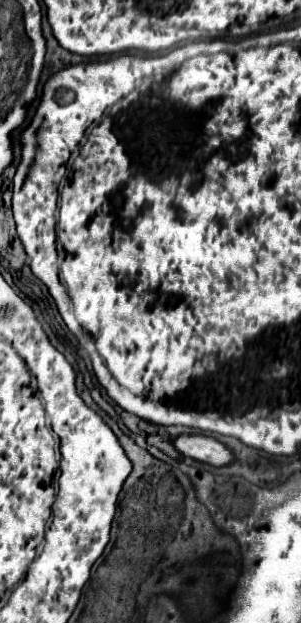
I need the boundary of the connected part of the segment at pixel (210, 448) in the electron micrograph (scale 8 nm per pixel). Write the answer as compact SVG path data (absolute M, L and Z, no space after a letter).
M181 435L173 441L173 445L183 455L209 463L213 467L227 467L237 459L235 453L227 445L207 435Z

